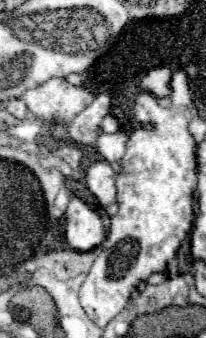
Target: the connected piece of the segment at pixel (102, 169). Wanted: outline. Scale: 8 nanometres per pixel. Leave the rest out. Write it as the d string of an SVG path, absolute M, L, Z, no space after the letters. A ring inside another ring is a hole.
M106 160L92 162L86 170L86 186L102 206L116 202L116 172Z

